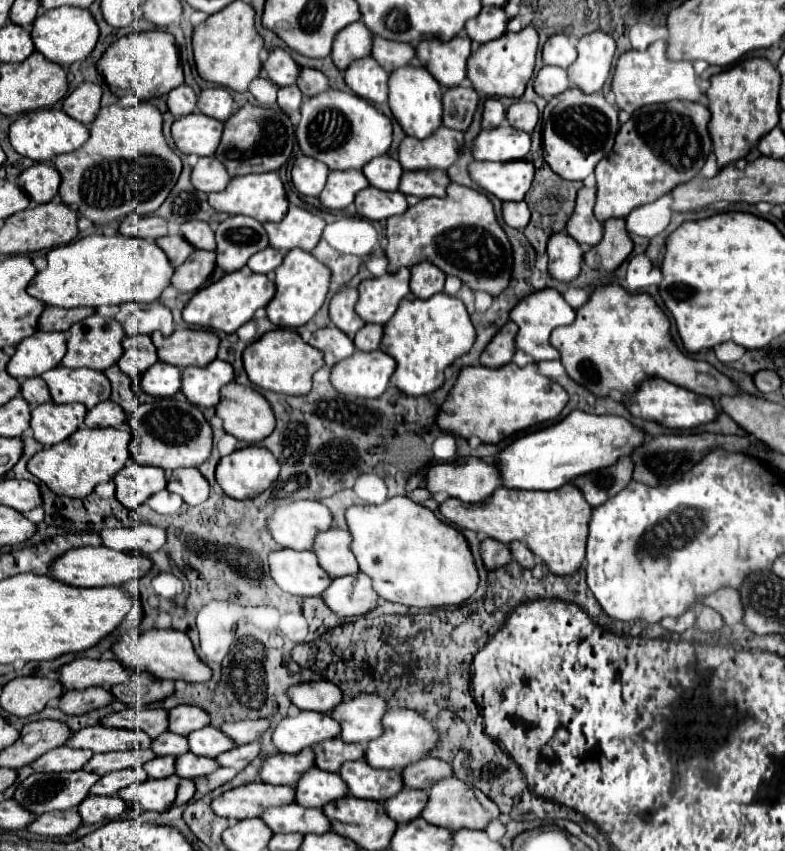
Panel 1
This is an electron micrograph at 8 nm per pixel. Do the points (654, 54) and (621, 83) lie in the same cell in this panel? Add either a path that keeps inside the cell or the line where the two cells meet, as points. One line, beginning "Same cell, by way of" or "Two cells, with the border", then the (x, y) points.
Same cell, by way of (654, 72)

